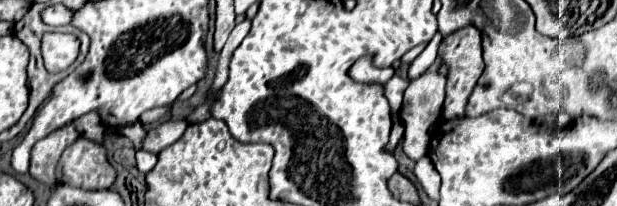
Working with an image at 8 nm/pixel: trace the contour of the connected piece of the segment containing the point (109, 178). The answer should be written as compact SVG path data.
M79 138L69 146L57 166L57 182L85 190L109 188L115 182L115 176L115 168L109 164L105 148L85 138Z

